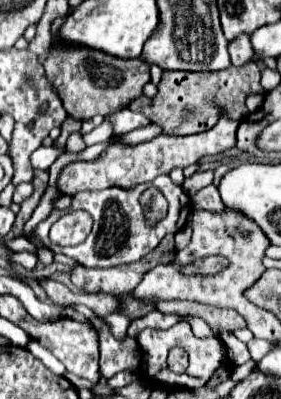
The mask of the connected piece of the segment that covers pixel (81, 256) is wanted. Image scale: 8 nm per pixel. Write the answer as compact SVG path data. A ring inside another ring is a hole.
M168 175L156 177L150 185L158 187L170 203L168 215L164 219L156 221L154 227L148 227L144 207L138 201L138 197L140 198L142 191L147 189L149 184L139 184L133 189L111 187L104 189L104 191L86 191L86 193L82 191L72 197L74 201L72 201L70 211L84 209L86 213L90 213L94 219L92 231L82 245L78 245L78 247L50 247L52 253L68 255L84 267L116 267L116 265L124 265L124 263L134 263L134 261L142 259L144 255L148 255L152 249L158 247L158 243L168 233L178 233L186 225L188 215L190 215L190 197L184 193L182 187L174 185Z

